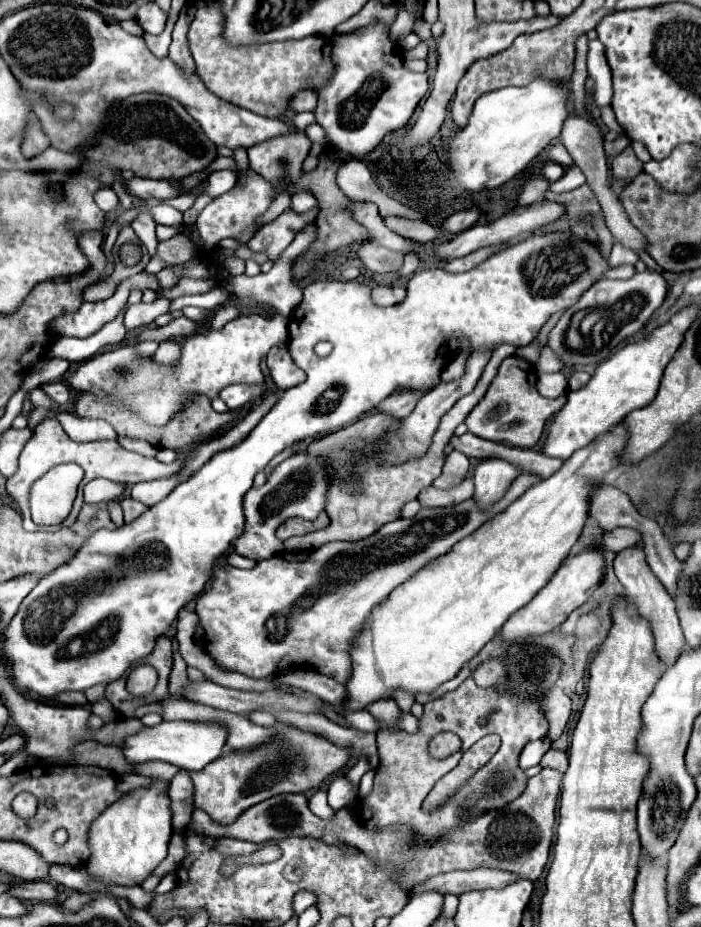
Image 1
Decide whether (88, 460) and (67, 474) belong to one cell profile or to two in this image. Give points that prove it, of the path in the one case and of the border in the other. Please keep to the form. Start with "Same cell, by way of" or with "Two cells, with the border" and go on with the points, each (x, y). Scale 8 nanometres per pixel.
Two cells, with the border (74, 501), (78, 487), (80, 487), (80, 483), (84, 478), (84, 470), (81, 466), (75, 463), (61, 464), (51, 468), (49, 472), (40, 478)

